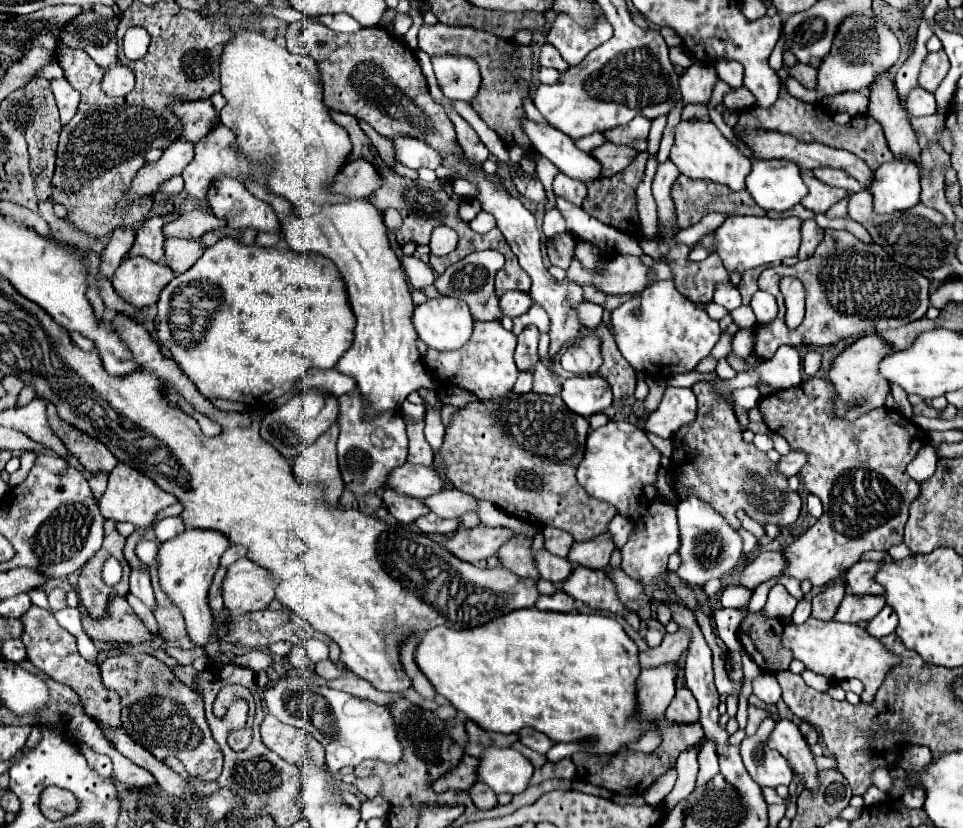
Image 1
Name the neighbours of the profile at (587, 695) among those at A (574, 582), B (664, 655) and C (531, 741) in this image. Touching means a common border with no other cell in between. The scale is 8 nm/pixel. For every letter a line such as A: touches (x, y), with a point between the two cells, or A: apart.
A: touches (615, 616)
B: touches (638, 660)
C: touches (539, 732)

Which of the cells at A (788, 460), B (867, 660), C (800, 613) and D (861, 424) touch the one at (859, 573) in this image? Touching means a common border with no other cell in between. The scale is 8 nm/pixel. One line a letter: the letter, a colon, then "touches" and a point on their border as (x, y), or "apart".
A: apart
B: apart
C: apart
D: touches (852, 566)

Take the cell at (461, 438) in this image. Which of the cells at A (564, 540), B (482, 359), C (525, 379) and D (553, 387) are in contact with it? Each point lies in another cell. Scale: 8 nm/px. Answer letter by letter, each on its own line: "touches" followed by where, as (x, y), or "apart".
A: touches (561, 529)
B: touches (496, 399)
C: touches (522, 393)
D: touches (545, 393)

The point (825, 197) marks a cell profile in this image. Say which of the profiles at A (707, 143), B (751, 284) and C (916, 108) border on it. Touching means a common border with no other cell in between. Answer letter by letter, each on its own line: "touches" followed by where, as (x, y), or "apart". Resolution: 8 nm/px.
A: apart
B: apart
C: apart

